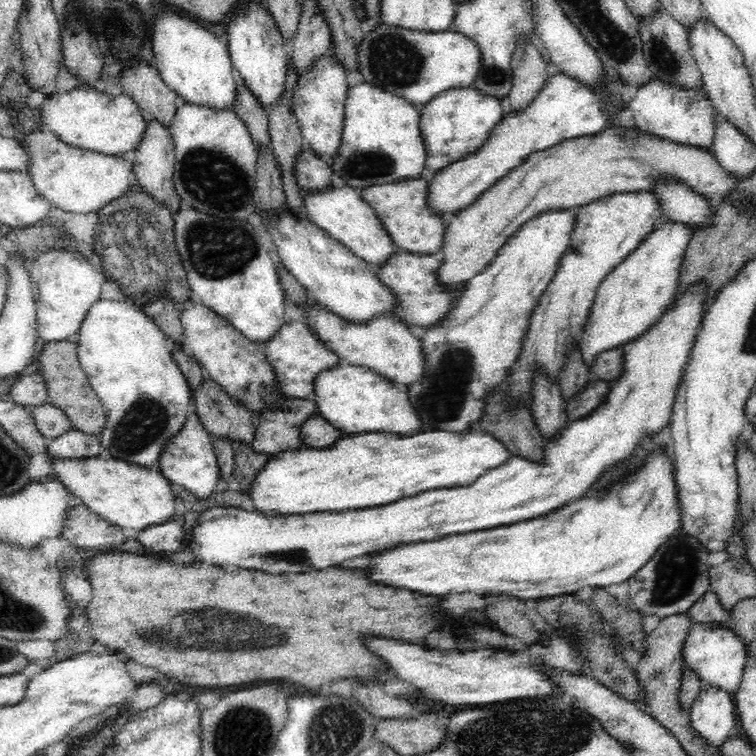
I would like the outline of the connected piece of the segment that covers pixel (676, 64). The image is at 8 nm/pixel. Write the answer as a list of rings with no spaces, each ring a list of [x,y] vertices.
[[[664,8],[656,16],[644,21],[639,20],[639,23],[642,50],[649,69],[653,71],[653,78],[687,90],[702,90],[702,73],[689,47],[688,29]]]

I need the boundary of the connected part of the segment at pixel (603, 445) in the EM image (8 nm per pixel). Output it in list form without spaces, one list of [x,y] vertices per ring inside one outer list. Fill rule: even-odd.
[[[702,281],[694,283],[693,287],[690,287],[686,294],[680,296],[678,302],[675,302],[674,300],[670,306],[665,309],[664,314],[652,326],[650,326],[642,336],[636,337],[633,341],[620,346],[623,352],[624,370],[622,370],[622,374],[612,382],[612,388],[610,388],[610,394],[608,394],[608,397],[606,397],[605,401],[600,404],[596,410],[593,410],[592,413],[587,414],[585,417],[578,420],[570,420],[569,425],[566,426],[566,428],[562,430],[552,442],[544,438],[542,456],[539,461],[532,461],[526,459],[526,457],[511,456],[506,462],[500,464],[500,466],[491,467],[490,470],[486,470],[484,474],[479,475],[474,482],[468,483],[466,486],[454,486],[450,488],[430,490],[413,497],[401,498],[389,505],[382,505],[370,509],[354,509],[342,511],[340,513],[312,513],[306,516],[268,517],[255,511],[251,513],[241,507],[214,506],[206,510],[206,512],[198,518],[196,526],[192,528],[190,534],[192,538],[188,541],[188,546],[191,548],[189,556],[198,559],[201,562],[222,562],[222,566],[238,566],[238,568],[250,568],[250,570],[270,570],[270,574],[288,574],[288,572],[292,572],[292,574],[304,574],[306,570],[312,570],[312,568],[314,568],[314,570],[324,570],[324,568],[328,568],[328,566],[332,568],[332,566],[338,566],[338,564],[342,564],[342,562],[346,562],[346,560],[350,560],[350,558],[358,558],[358,556],[366,554],[369,555],[374,551],[379,551],[384,547],[397,545],[398,543],[422,542],[424,539],[440,539],[450,534],[464,534],[467,531],[488,530],[496,526],[512,525],[516,524],[516,522],[522,522],[522,520],[527,521],[541,517],[542,514],[546,514],[555,508],[559,509],[566,504],[568,500],[578,498],[590,490],[592,484],[598,480],[598,476],[602,474],[604,470],[607,470],[608,467],[614,466],[614,463],[618,462],[619,459],[626,459],[634,448],[638,446],[639,440],[642,439],[644,435],[647,435],[648,433],[656,433],[663,427],[669,426],[670,414],[673,412],[672,408],[676,392],[679,389],[682,375],[689,362],[691,349],[696,342],[700,323],[703,321],[704,312],[706,311],[705,306],[703,306],[704,290],[708,290],[708,285],[706,285],[706,283],[702,283]]]

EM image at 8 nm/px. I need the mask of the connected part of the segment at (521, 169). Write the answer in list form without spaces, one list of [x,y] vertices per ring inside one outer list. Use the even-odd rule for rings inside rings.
[[[608,127],[596,135],[571,138],[550,149],[530,154],[524,164],[512,169],[504,178],[482,193],[480,198],[477,198],[470,206],[447,219],[447,228],[444,231],[442,247],[439,251],[442,263],[439,264],[435,274],[437,282],[445,290],[456,294],[464,288],[467,281],[480,274],[493,261],[505,242],[518,233],[526,222],[533,221],[542,213],[581,207],[614,193],[649,190],[651,180],[660,175],[674,175],[715,203],[726,198],[738,185],[736,177],[732,177],[732,173],[724,169],[709,150],[657,140],[654,136],[648,136],[637,128],[620,131],[620,129]]]

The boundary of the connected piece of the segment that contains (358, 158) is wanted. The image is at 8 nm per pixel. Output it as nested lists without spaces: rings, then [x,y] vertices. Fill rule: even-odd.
[[[368,82],[350,87],[344,104],[340,146],[336,156],[328,158],[328,165],[345,184],[354,188],[420,178],[427,153],[419,116],[418,106]]]

